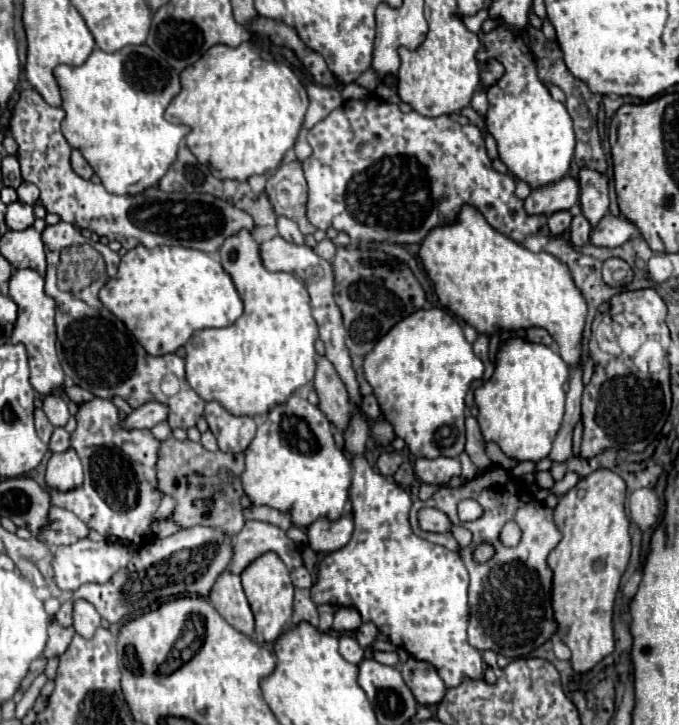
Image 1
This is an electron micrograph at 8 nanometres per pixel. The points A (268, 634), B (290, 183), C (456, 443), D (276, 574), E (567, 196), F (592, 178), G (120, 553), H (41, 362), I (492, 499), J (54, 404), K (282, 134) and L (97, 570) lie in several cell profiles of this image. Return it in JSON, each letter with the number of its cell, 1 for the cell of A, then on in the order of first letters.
{"A":1,"B":2,"C":3,"D":1,"E":4,"F":5,"G":6,"H":7,"I":8,"J":9,"K":10,"L":6}

